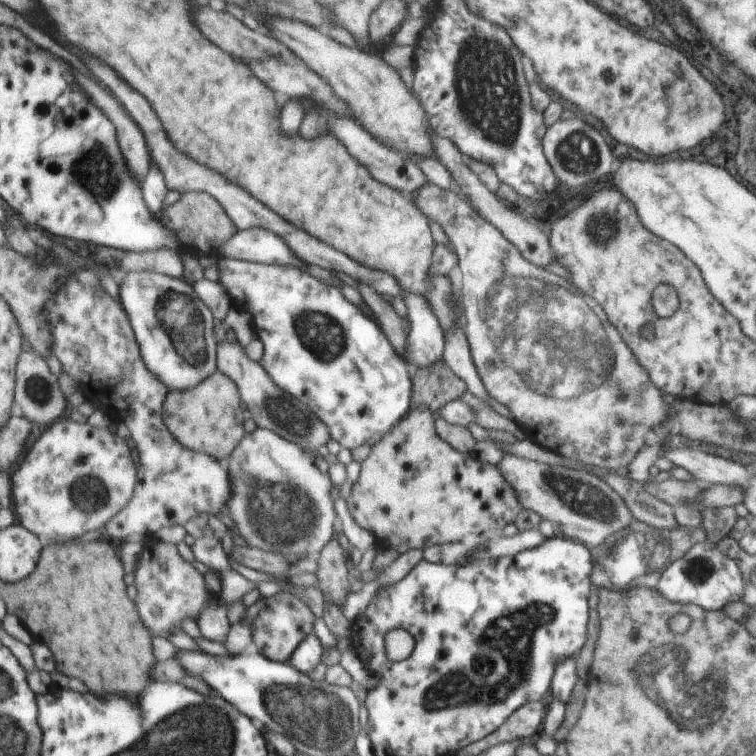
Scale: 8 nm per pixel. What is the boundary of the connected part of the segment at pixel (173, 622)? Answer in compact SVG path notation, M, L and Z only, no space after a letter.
M151 542L142 551L138 570L135 573L135 586L139 596L139 612L145 626L155 637L169 638L174 631L183 628L187 618L199 620L202 613L210 606L212 595L207 588L206 578L201 575L191 562L187 562L175 544Z

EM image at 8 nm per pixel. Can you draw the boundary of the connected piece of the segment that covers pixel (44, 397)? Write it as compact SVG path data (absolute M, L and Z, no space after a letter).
M25 349L20 354L20 360L17 365L16 372L16 409L27 420L35 422L41 429L45 424L51 426L51 422L55 422L57 418L61 418L61 414L67 408L67 399L61 392L57 375L51 372L49 364L44 356L37 353L33 349L28 351Z

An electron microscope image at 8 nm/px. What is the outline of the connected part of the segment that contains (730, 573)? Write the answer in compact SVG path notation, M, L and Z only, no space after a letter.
M707 540L691 546L682 558L671 562L655 586L656 592L668 602L694 605L705 611L722 611L726 605L739 601L744 592L745 578L736 562L723 556L716 546Z

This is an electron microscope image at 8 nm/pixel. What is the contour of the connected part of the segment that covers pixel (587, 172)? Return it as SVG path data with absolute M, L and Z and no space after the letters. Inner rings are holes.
M577 117L566 120L557 119L557 122L551 124L545 132L543 143L544 154L557 180L560 180L562 188L579 190L583 184L598 180L601 176L607 176L613 170L615 160L611 158L611 151L599 131Z

